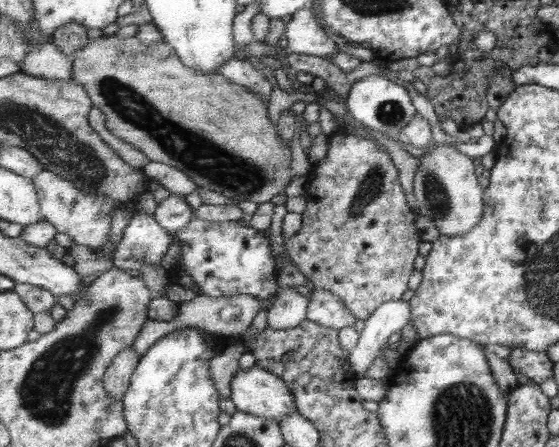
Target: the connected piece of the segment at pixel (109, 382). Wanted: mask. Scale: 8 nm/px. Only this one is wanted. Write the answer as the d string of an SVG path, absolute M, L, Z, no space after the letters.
M129 347L129 350L125 350L115 358L105 374L104 384L111 396L116 397L118 401L122 401L129 391L134 371L138 368L141 359L132 347Z

